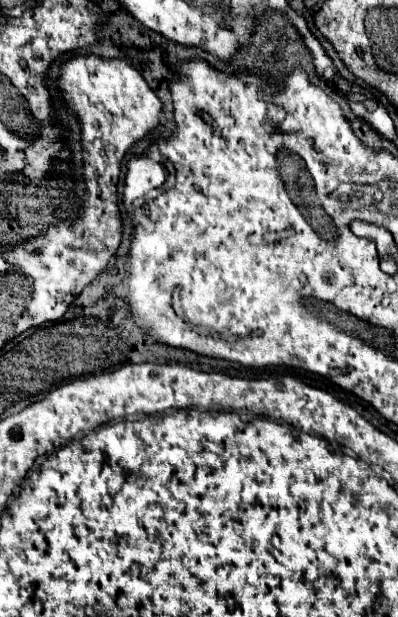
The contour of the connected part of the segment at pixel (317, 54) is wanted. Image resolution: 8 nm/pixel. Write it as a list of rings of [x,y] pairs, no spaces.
[[[302,32],[302,36],[306,38],[306,46],[310,48],[312,56],[314,56],[314,64],[316,64],[316,72],[318,76],[326,76],[326,78],[332,78],[332,76],[338,76],[336,74],[336,66],[332,62],[332,58],[326,54],[326,50],[322,48],[320,40],[312,34],[312,32]]]

